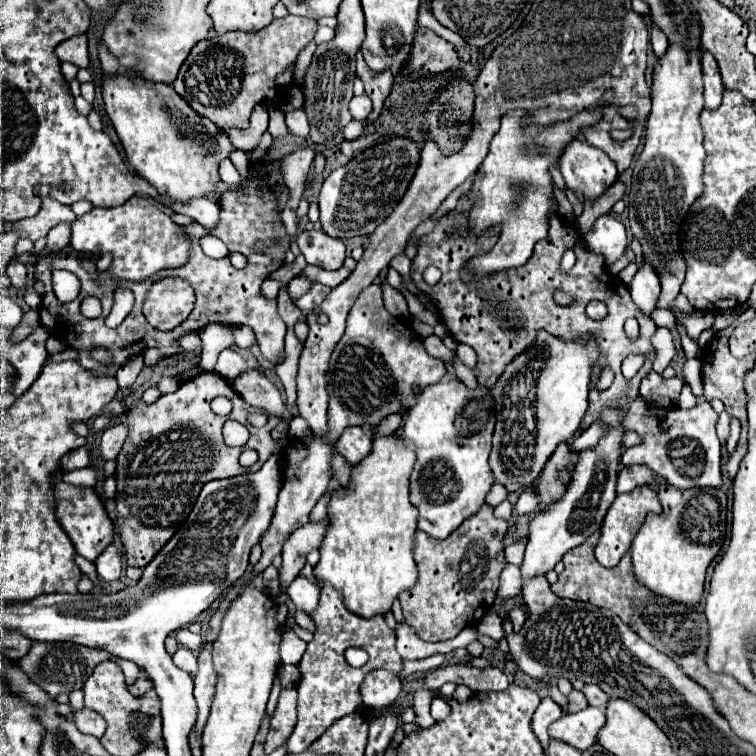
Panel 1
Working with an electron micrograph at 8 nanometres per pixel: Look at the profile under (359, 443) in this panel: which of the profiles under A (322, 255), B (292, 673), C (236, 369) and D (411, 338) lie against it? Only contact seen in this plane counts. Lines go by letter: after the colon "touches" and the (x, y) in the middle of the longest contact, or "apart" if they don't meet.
A: apart
B: apart
C: apart
D: touches (351, 425)

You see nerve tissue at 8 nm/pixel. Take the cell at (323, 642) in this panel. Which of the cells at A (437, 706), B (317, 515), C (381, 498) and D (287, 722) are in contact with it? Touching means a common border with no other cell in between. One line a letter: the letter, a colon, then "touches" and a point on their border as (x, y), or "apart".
A: apart
B: apart
C: touches (346, 606)
D: touches (296, 716)

